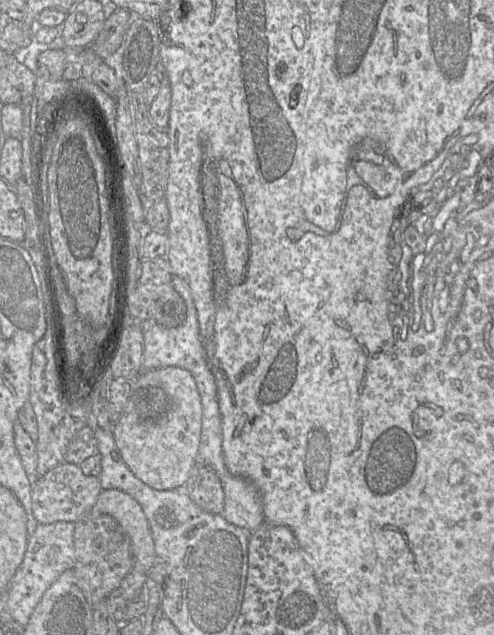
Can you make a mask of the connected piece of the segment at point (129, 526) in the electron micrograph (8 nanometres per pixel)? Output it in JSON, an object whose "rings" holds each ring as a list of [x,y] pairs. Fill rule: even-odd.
{"rings":[[[120,489],[102,490],[96,503],[91,509],[92,513],[108,514],[112,516],[121,526],[122,530],[129,537],[131,542],[134,566],[132,569],[143,570],[148,573],[157,562],[154,540],[149,526],[149,522],[140,504],[129,494]]]}

